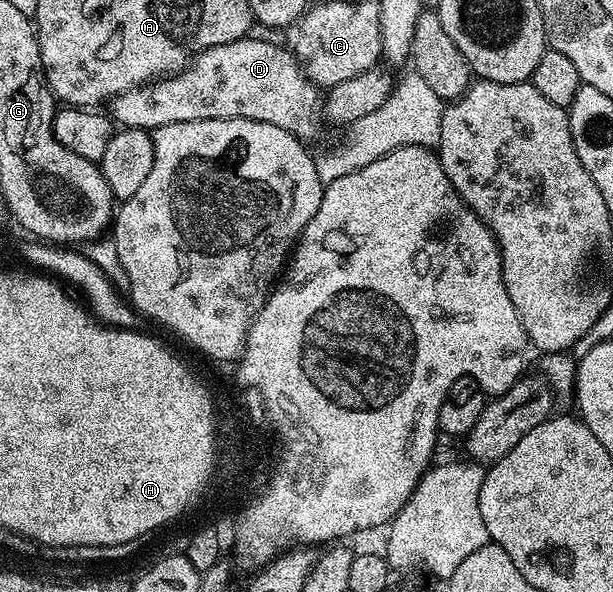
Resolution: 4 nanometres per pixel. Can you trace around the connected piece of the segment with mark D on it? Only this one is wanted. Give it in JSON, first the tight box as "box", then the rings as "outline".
{"box":[108,36,324,144],"outline":[[[247,36],[208,48],[203,54],[196,55],[190,65],[179,74],[169,78],[160,78],[157,82],[148,82],[123,94],[117,94],[108,103],[108,114],[119,127],[131,126],[137,130],[153,132],[164,124],[177,122],[195,122],[196,120],[260,120],[264,124],[276,124],[292,136],[307,144],[322,130],[324,123],[324,94],[316,83],[302,70],[298,55],[293,49],[277,46],[274,42],[265,42],[262,38]]]}

